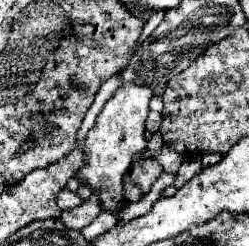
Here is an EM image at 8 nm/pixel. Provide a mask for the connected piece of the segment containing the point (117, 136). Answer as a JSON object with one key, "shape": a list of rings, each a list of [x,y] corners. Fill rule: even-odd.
{"shape":[[[132,82],[122,84],[106,102],[96,118],[96,124],[86,136],[86,164],[78,170],[78,178],[82,178],[94,190],[100,190],[104,210],[120,212],[122,208],[122,176],[130,170],[132,156],[146,148],[144,122],[150,112],[150,98],[152,90],[148,86],[136,86]]]}

